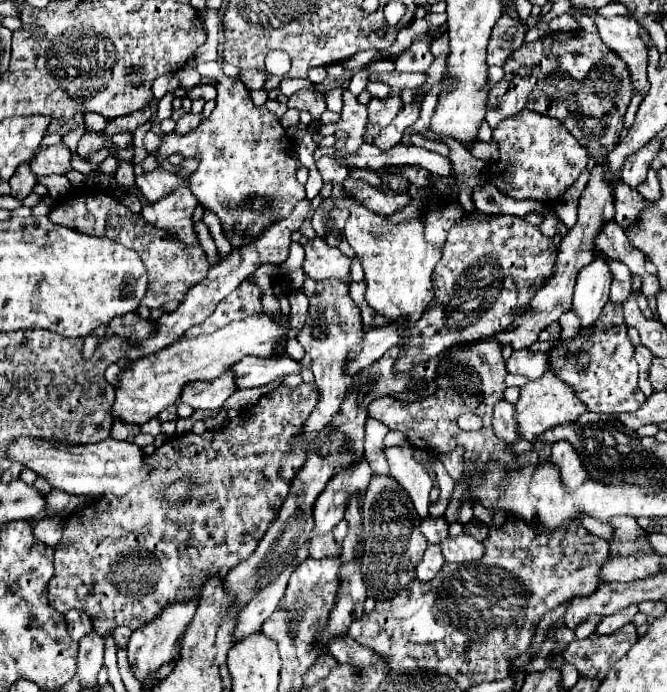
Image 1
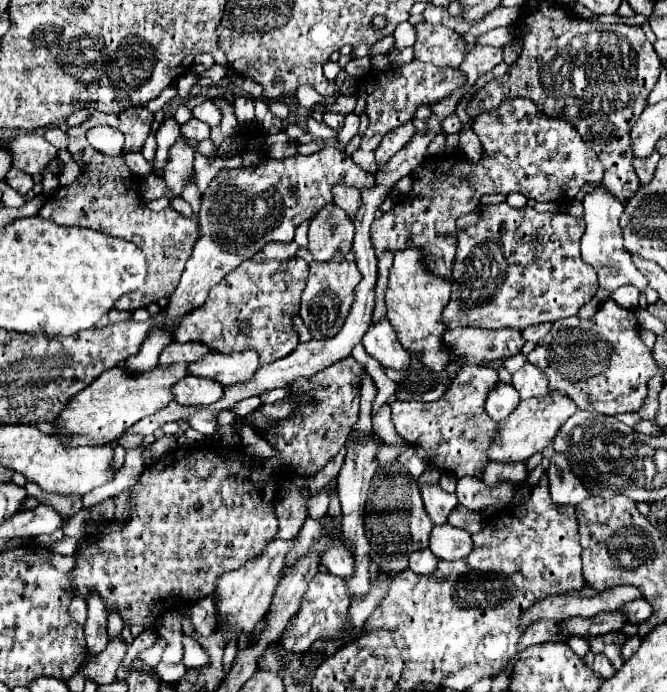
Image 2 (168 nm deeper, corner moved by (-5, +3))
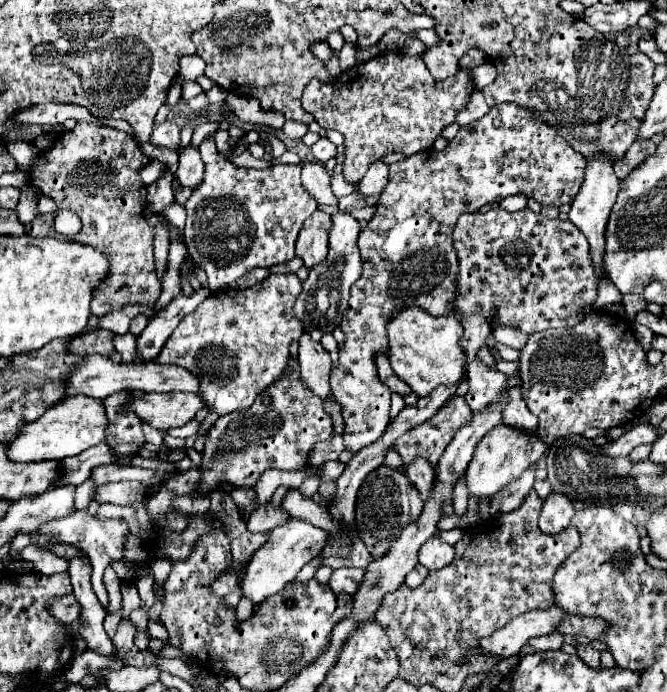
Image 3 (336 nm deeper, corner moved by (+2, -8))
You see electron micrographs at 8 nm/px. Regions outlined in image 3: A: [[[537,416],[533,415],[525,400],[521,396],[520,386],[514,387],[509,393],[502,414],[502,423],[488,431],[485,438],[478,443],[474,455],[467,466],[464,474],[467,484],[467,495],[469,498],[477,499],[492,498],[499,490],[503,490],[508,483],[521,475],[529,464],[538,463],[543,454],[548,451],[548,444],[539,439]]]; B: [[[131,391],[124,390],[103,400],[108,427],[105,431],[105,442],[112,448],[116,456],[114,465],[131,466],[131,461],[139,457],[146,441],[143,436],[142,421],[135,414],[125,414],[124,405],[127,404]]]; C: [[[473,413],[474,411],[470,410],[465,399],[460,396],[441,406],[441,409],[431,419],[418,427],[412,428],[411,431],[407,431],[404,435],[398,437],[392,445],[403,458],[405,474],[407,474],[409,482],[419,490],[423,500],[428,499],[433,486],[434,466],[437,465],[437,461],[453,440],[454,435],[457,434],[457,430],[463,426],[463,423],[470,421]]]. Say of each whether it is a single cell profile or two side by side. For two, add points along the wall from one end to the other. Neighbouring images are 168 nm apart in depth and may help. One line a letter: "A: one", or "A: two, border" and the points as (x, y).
A: two, border (502, 423), (514, 426), (529, 435), (536, 434)
B: one
C: two, border (404, 465), (415, 458), (421, 457), (433, 466)

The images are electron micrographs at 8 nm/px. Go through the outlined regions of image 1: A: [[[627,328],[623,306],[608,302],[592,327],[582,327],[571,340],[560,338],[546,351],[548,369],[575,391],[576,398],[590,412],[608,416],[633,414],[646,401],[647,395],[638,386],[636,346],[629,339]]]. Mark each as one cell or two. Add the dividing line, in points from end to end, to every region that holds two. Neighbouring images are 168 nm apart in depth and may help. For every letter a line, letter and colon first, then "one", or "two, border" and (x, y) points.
A: one

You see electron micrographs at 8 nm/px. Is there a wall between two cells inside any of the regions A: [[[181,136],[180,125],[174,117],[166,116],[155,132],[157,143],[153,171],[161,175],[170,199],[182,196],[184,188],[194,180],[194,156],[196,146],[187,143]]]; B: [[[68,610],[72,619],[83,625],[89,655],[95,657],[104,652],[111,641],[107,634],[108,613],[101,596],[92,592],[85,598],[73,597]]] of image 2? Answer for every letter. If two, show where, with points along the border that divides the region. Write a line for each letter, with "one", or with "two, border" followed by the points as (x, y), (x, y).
A: two, border (179, 140), (168, 149), (165, 164), (160, 172), (161, 174)
B: two, border (84, 598), (87, 606), (84, 624)

